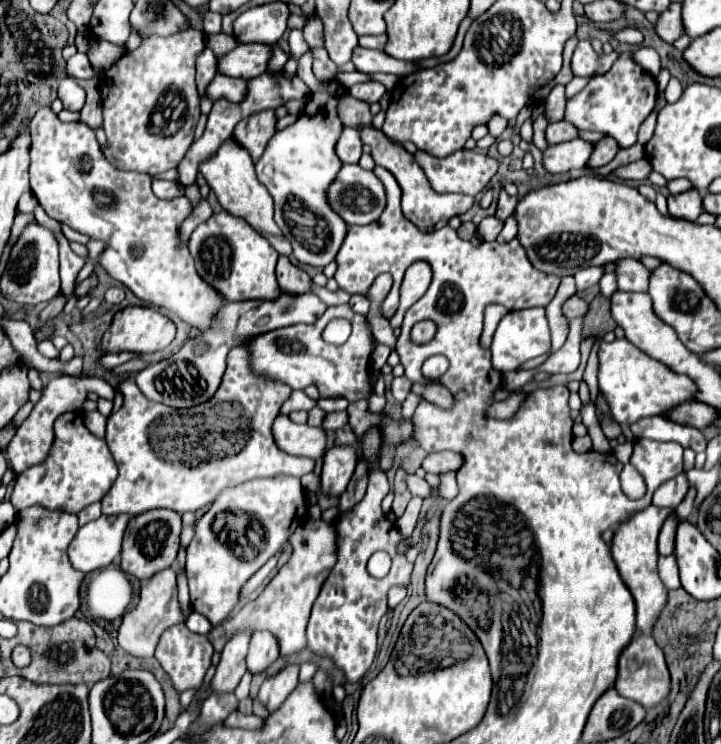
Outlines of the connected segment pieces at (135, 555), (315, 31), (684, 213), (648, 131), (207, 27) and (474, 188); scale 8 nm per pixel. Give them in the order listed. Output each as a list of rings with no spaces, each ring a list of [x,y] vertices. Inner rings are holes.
[[[152,510],[130,518],[128,532],[124,534],[122,544],[122,570],[136,576],[138,580],[146,580],[152,578],[156,572],[172,566],[180,548],[180,532],[182,516],[174,510]]]
[[[314,16],[310,22],[306,22],[304,26],[304,40],[310,46],[310,50],[314,48],[322,48],[324,46],[324,36],[322,36],[322,22],[318,16]]]
[[[690,188],[690,190],[680,192],[676,196],[670,194],[668,196],[668,210],[670,210],[670,216],[694,222],[702,212],[702,196],[698,194],[696,188]]]
[[[652,111],[651,114],[641,124],[637,136],[637,142],[646,145],[652,138],[657,123],[657,113]]]
[[[208,11],[204,16],[204,34],[220,34],[222,32],[222,16],[216,12]]]
[[[418,150],[414,154],[416,162],[420,164],[420,168],[424,170],[430,186],[434,192],[438,194],[444,194],[444,192],[458,192],[458,194],[470,194],[470,196],[476,196],[478,192],[482,192],[482,188],[490,182],[490,178],[494,176],[496,168],[498,168],[498,162],[494,158],[488,158],[480,152],[474,152],[474,150],[458,150],[446,158],[436,158],[436,156],[430,156],[428,152],[422,152]]]

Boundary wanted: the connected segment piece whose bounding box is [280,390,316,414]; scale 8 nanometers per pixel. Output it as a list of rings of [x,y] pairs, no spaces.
[[[294,390],[292,394],[290,394],[290,398],[282,404],[282,414],[290,414],[292,410],[310,410],[310,408],[314,408],[316,406],[316,400],[312,400],[312,398],[308,398],[302,390]]]

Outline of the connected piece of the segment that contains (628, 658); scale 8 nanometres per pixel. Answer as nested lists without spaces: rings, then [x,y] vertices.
[[[634,636],[632,644],[628,644],[620,656],[618,662],[618,678],[616,678],[616,692],[624,698],[630,698],[644,708],[654,708],[670,694],[670,672],[664,660],[664,654],[660,646],[654,642],[654,638],[648,636]]]

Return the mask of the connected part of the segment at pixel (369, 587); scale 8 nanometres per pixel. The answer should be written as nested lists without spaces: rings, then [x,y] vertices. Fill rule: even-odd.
[[[376,460],[368,464],[370,464],[368,490],[364,498],[354,506],[354,512],[338,514],[336,520],[338,560],[312,606],[312,616],[308,622],[308,648],[318,656],[330,658],[334,666],[344,672],[344,678],[350,684],[358,682],[376,658],[376,632],[388,608],[386,592],[390,590],[390,586],[406,586],[412,574],[412,564],[406,562],[404,556],[396,554],[396,544],[400,540],[400,534],[380,510],[382,498],[390,492],[390,482],[386,474],[380,470]],[[376,550],[384,550],[392,556],[392,568],[388,576],[380,580],[372,578],[366,570],[366,562]]]

